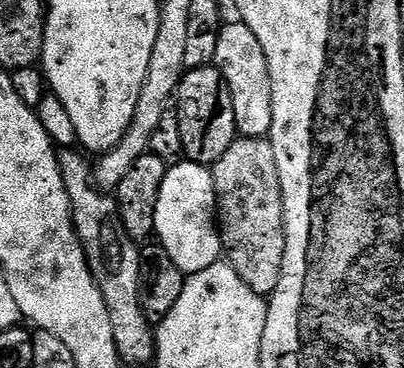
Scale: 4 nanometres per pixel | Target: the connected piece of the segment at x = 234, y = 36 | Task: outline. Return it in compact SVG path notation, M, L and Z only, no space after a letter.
M240 20L232 21L226 21L218 34L214 63L231 92L238 135L243 138L268 138L273 119L273 104L267 56L263 56L263 48L259 40L255 40L255 32L251 32L251 28L247 28Z

